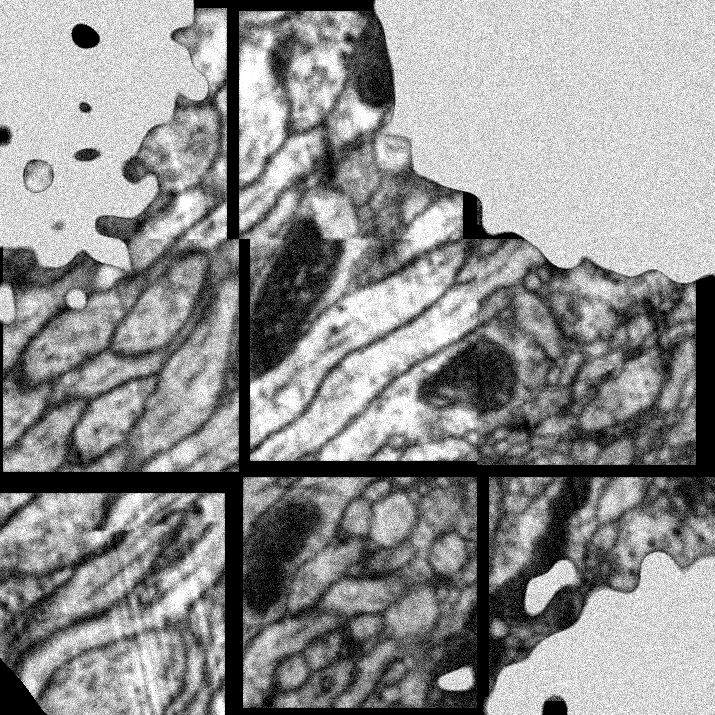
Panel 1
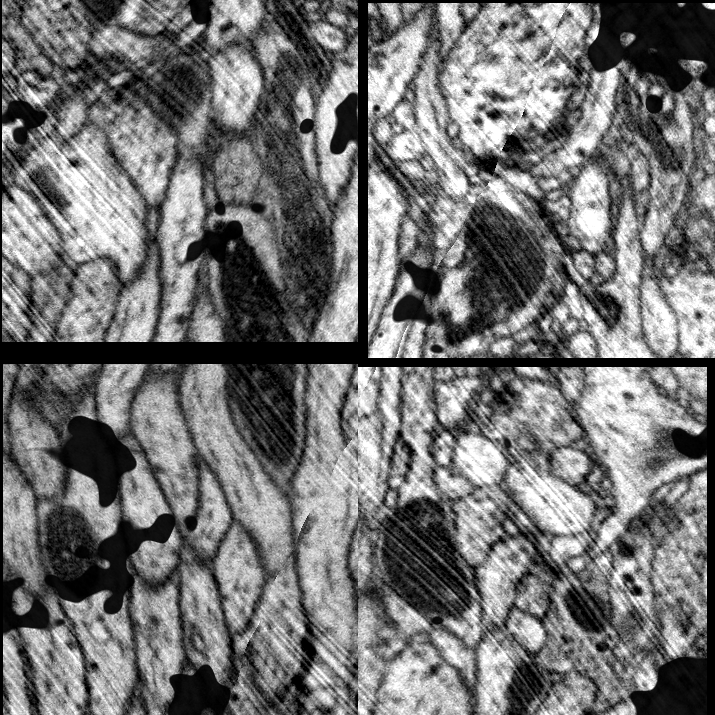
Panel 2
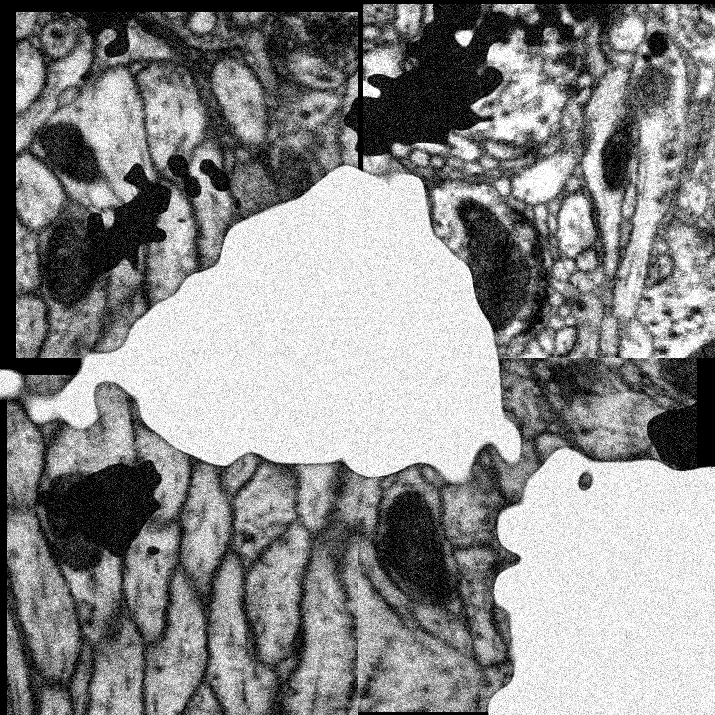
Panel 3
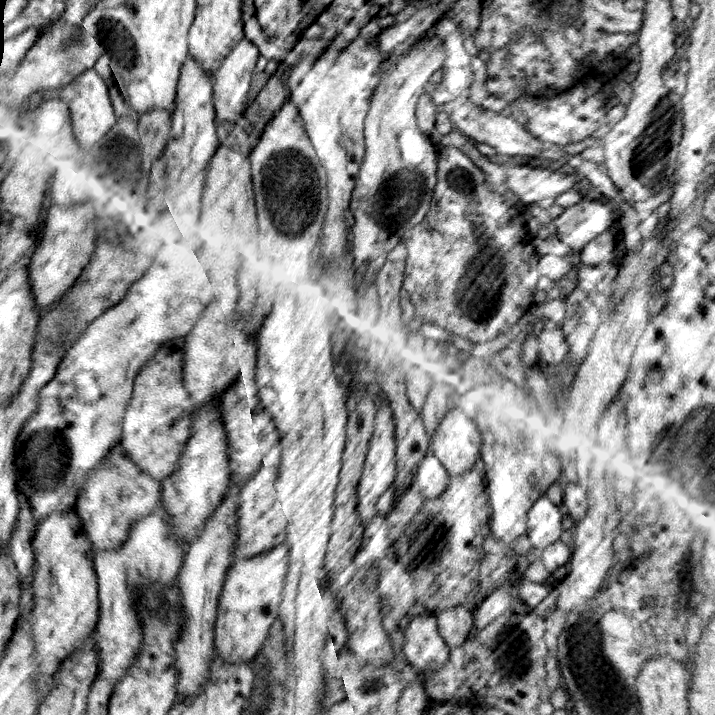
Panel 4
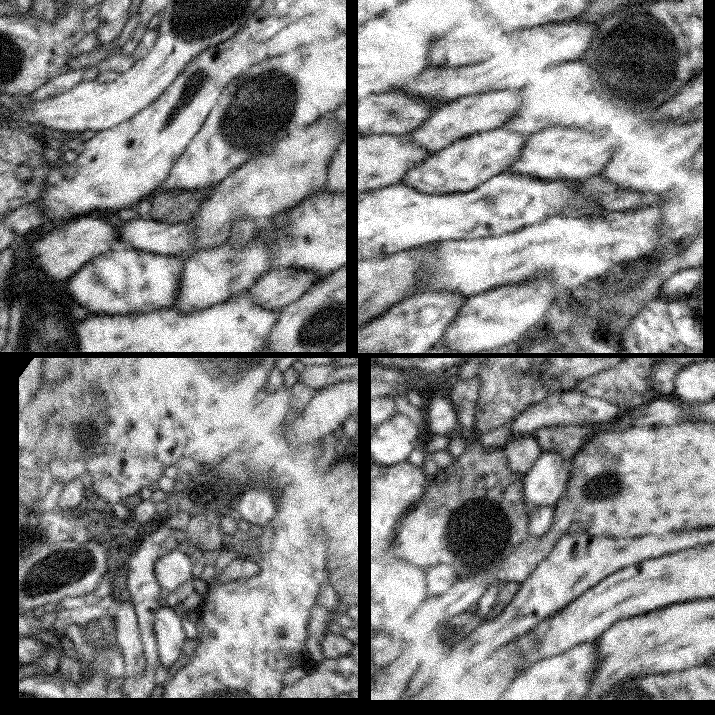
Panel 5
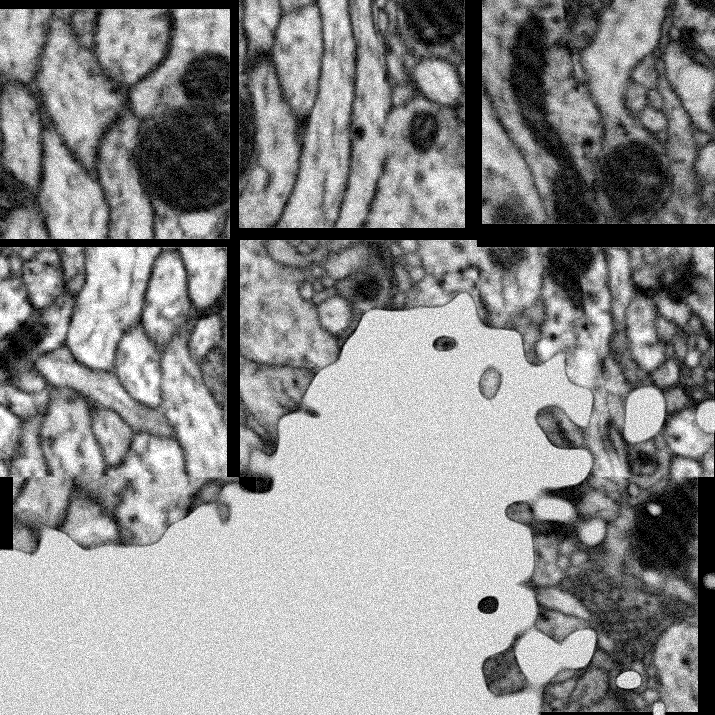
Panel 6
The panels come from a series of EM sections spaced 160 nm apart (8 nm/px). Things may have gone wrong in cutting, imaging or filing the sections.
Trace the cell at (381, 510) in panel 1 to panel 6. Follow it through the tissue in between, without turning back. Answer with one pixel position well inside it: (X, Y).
(690, 434)

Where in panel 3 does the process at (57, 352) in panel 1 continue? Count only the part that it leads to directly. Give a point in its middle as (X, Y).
(163, 468)

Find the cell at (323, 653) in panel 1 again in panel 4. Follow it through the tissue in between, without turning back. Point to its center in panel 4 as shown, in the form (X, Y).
(455, 626)

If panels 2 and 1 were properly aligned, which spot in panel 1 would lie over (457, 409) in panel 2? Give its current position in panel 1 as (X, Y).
(422, 454)

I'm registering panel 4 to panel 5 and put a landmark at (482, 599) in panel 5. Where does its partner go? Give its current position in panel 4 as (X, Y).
(383, 507)

